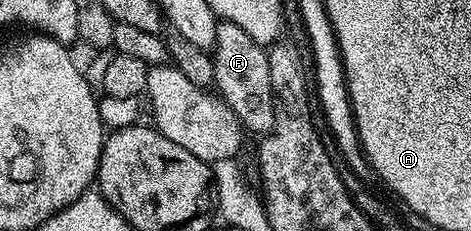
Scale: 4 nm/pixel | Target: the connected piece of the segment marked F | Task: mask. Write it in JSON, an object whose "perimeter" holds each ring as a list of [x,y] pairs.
{"perimeter":[[[221,21],[217,24],[211,56],[214,65],[213,87],[216,94],[232,109],[246,132],[254,131],[257,137],[268,135],[275,125],[268,50],[251,41],[249,34],[243,33],[239,25]]]}

